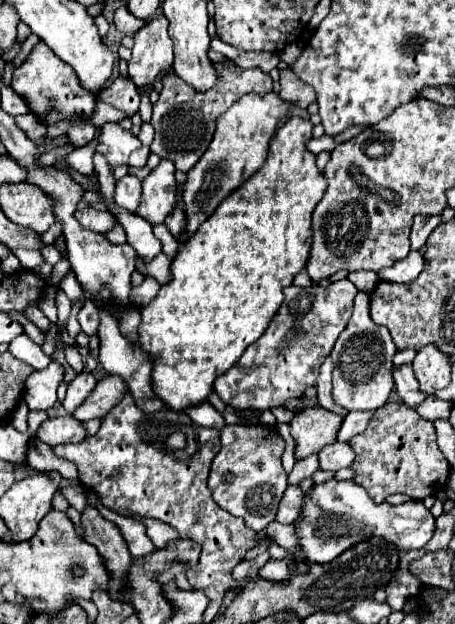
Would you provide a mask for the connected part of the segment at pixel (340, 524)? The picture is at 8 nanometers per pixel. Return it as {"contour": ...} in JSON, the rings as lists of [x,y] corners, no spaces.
{"contour":[[[330,480],[326,484],[316,484],[312,492],[306,494],[306,502],[302,506],[300,516],[304,516],[302,524],[298,526],[300,544],[304,550],[304,556],[308,562],[328,564],[336,556],[340,556],[350,546],[372,538],[382,536],[398,546],[400,552],[422,548],[432,538],[436,530],[436,520],[430,514],[430,510],[420,500],[410,500],[406,504],[392,506],[388,502],[374,504],[368,492],[354,484],[352,480]]]}

